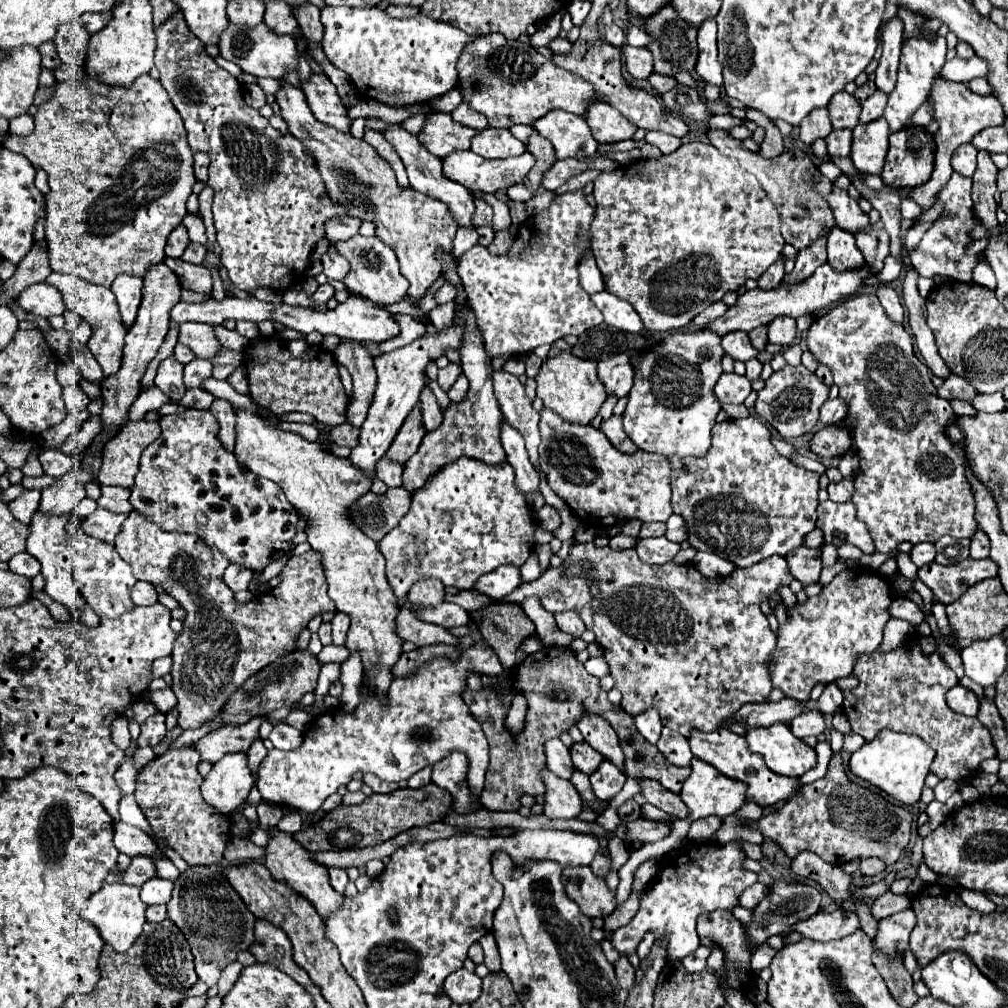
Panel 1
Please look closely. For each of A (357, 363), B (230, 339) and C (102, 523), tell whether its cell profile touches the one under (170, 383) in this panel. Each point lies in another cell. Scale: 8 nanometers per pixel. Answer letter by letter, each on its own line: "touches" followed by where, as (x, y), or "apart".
A: apart
B: apart
C: apart

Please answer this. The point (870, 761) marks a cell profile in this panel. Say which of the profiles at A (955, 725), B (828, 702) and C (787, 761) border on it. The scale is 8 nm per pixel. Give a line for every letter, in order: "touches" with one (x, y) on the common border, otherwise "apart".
A: touches (909, 734)
B: apart
C: apart

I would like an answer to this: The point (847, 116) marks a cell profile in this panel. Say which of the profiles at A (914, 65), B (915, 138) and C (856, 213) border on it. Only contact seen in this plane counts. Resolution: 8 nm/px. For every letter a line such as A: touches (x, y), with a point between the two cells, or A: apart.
A: apart
B: apart
C: apart

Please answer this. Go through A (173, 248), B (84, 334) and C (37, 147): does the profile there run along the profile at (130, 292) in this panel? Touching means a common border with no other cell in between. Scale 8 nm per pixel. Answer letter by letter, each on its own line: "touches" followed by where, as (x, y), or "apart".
A: apart
B: apart
C: touches (127, 274)

